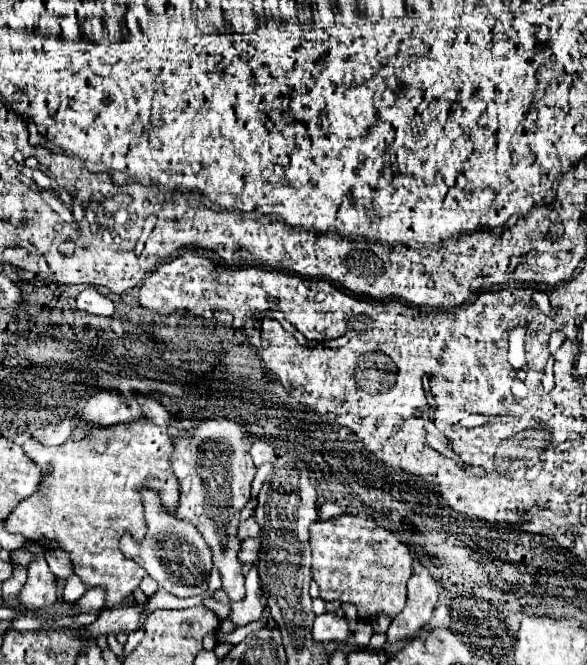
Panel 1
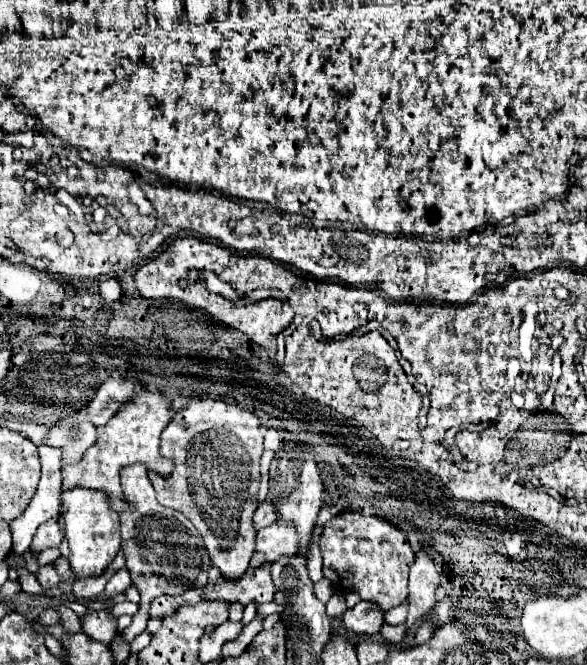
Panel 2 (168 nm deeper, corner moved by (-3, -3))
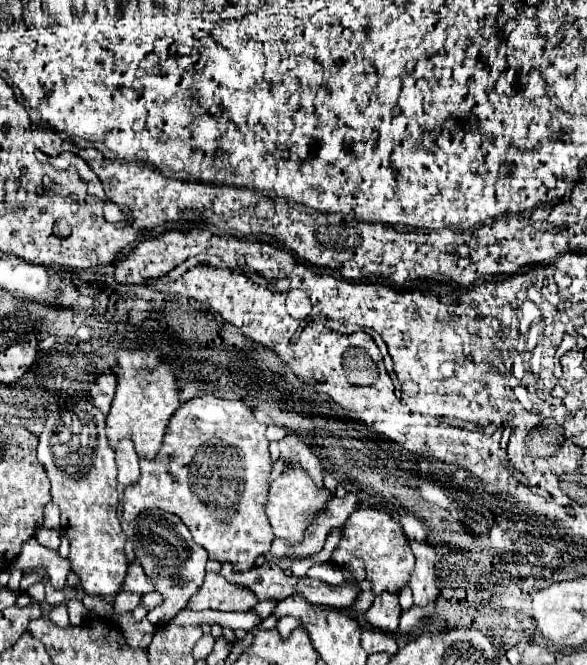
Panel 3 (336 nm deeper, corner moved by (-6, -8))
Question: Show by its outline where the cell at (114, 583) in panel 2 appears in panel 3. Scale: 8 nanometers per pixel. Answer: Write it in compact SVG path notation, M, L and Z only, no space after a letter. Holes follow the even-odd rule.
M137 559L129 565L127 577L125 577L125 581L123 581L123 589L119 589L119 591L139 593L139 595L153 591L153 585L151 585L151 581L147 579L147 575L143 573L143 567L139 565L139 561L137 561Z

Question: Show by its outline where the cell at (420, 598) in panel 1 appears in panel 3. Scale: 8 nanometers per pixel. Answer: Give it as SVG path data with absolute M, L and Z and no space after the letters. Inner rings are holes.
M411 543L413 555L417 559L411 575L411 591L415 605L425 607L437 601L437 583L435 583L435 551L427 543Z

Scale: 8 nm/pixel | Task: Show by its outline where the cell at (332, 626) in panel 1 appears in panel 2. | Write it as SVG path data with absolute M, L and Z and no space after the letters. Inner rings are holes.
M358 602L354 608L346 610L344 614L344 624L350 632L356 634L376 634L380 632L384 624L384 610L380 610L372 602Z

